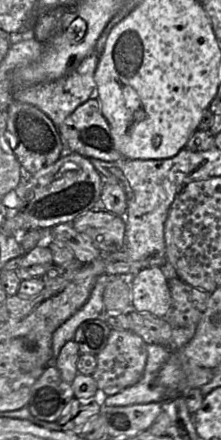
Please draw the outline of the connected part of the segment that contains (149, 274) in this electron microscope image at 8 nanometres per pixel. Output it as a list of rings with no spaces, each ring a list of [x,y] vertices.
[[[147,267],[130,280],[132,307],[140,313],[163,318],[171,307],[171,293],[163,269]]]

